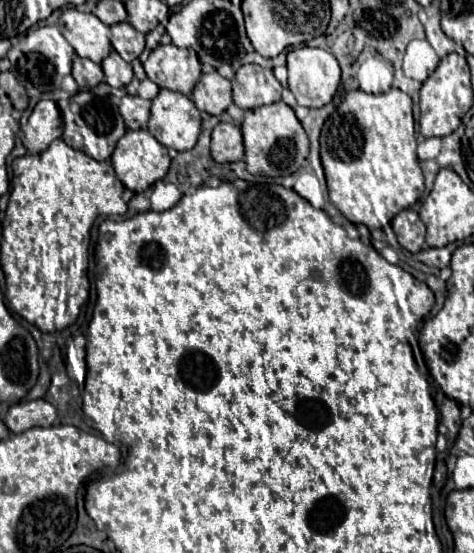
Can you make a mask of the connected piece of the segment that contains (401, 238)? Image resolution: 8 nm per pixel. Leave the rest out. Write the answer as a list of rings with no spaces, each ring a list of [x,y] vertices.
[[[403,209],[393,221],[393,231],[397,235],[397,241],[401,247],[405,247],[411,253],[417,253],[423,249],[425,243],[425,225],[419,219],[419,215],[411,209]]]

